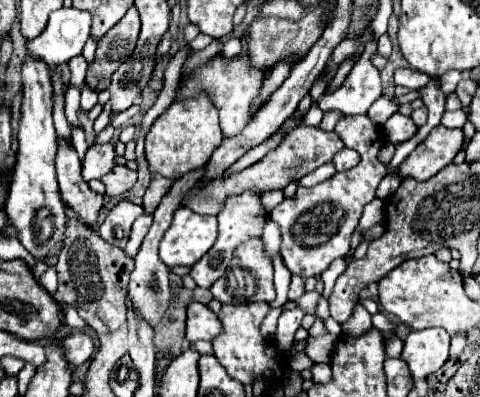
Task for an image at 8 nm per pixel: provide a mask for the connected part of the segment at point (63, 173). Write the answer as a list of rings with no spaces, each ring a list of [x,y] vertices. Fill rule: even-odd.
[[[58,139],[58,153],[56,153],[56,177],[60,183],[62,201],[86,223],[94,225],[98,211],[104,203],[106,195],[94,193],[88,183],[80,175],[82,163],[74,145],[66,139]]]

